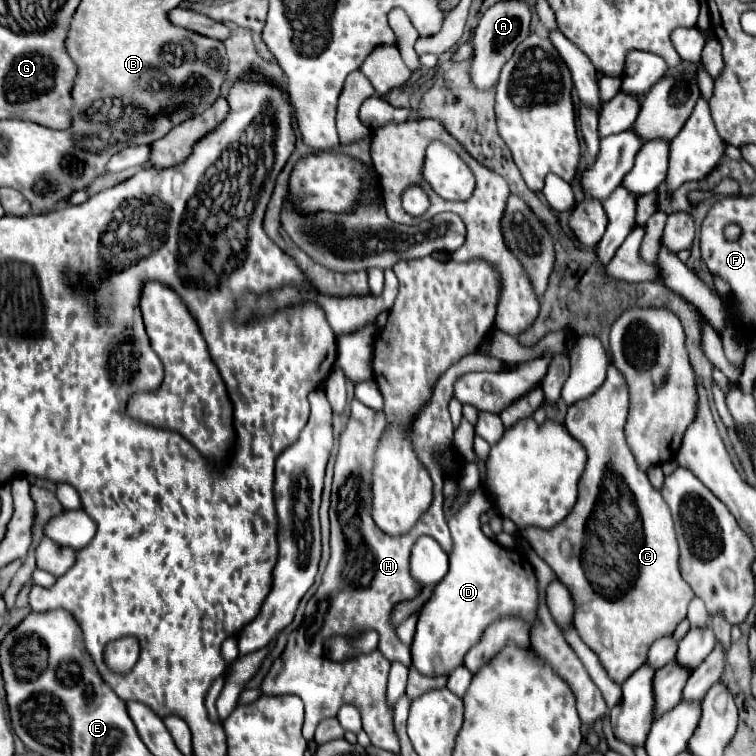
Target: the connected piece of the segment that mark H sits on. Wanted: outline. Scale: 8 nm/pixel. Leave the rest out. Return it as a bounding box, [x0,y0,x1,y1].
[261,356,503,754]

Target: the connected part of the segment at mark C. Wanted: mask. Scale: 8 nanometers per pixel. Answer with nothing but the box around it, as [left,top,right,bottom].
[520,366,695,682]

